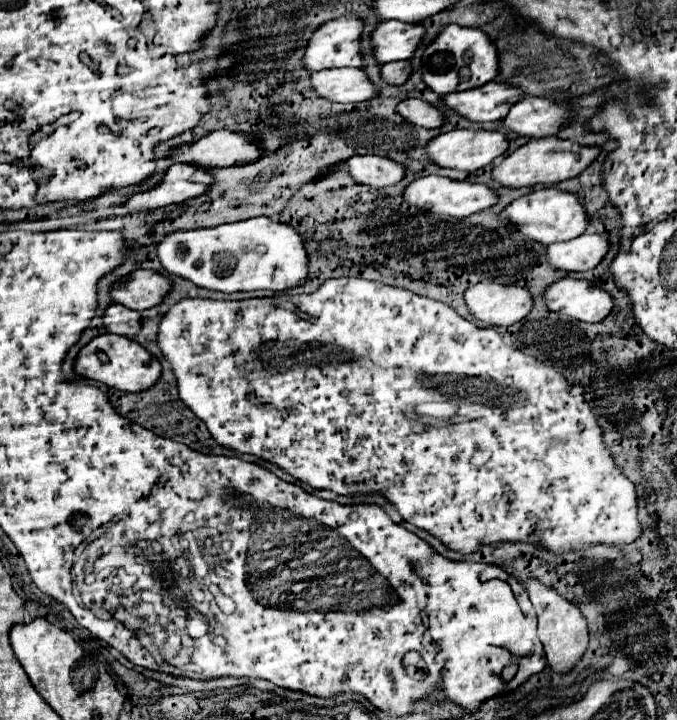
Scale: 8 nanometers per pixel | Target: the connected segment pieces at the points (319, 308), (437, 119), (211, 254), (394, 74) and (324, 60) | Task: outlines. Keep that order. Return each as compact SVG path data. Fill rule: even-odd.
M333 278L321 284L319 290L313 294L271 296L269 308L261 308L257 300L253 300L253 308L241 308L241 302L185 298L163 316L159 324L159 348L173 366L181 400L193 410L199 420L205 422L209 434L219 446L241 454L253 454L259 460L267 460L315 490L333 490L343 496L381 494L397 508L405 522L423 528L431 536L439 538L447 548L461 554L473 554L485 544L497 546L501 542L531 542L535 548L539 546L547 550L549 546L563 546L571 540L587 540L587 502L595 502L595 512L593 542L587 542L585 546L607 544L623 548L635 542L643 532L637 518L635 484L615 466L613 452L603 440L597 416L591 412L589 404L583 398L583 386L577 382L565 382L565 378L553 366L547 366L545 362L527 356L513 346L507 346L497 330L479 328L473 322L461 318L453 308L437 300L423 298L409 290L393 288L365 278ZM445 376L481 376L481 380L487 380L487 390L439 390L439 380ZM423 402L455 402L459 406L459 414L455 414L451 420L439 422L439 428L417 436L411 430L411 420L415 420L415 406Z
M407 98L397 106L399 114L413 122L415 126L423 126L423 128L441 128L445 124L445 116L429 102L419 100L419 98Z
M267 216L221 224L215 228L173 232L157 246L157 252L169 274L187 278L201 288L217 292L285 292L303 286L309 278L309 256L303 236L293 226Z
M401 60L401 62L389 62L381 68L381 76L385 82L389 84L405 84L411 76L411 62L409 60Z
M349 14L317 28L305 50L305 66L311 72L343 66L365 66L361 54L363 26L365 22L359 14Z

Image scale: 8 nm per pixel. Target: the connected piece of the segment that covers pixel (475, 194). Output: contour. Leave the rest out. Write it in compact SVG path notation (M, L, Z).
M423 176L415 182L411 182L403 194L403 198L423 210L433 210L435 214L449 214L455 218L465 218L475 212L483 212L499 202L499 196L493 188L485 184L473 184L473 182L459 182L443 176Z

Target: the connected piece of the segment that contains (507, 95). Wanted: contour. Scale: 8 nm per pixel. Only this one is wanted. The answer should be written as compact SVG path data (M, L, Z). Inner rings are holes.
M491 80L473 90L447 94L445 104L451 110L465 116L467 120L491 122L491 120L503 120L509 114L509 108L523 98L521 94L523 92L515 86Z

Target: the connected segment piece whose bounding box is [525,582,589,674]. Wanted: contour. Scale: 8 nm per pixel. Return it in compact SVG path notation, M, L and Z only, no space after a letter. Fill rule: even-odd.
M525 582L525 588L529 592L529 598L537 610L539 618L539 640L545 648L547 662L553 672L557 674L567 674L575 668L575 664L583 658L587 644L589 644L589 634L587 634L587 622L583 614L573 606L571 602L565 602L559 594L553 594L553 590L545 590L541 582Z

